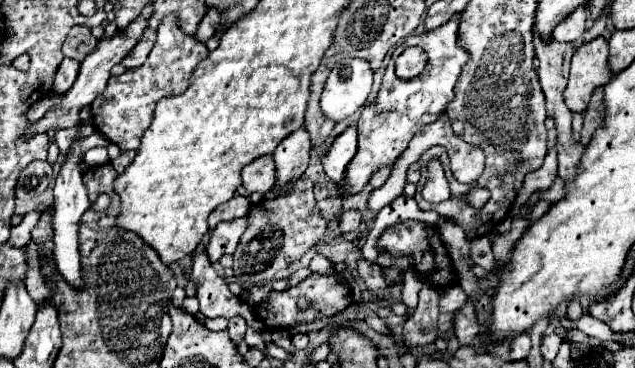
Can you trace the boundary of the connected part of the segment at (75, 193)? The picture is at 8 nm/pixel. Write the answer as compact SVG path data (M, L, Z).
M93 133L89 139L81 139L73 145L71 153L65 157L63 161L63 167L61 167L61 173L57 175L57 183L55 183L55 203L53 203L53 209L55 209L55 215L53 215L53 257L55 257L55 267L59 271L59 275L63 279L67 279L67 283L73 287L73 289L83 289L83 273L81 273L81 257L79 257L79 221L81 221L81 215L91 207L89 199L87 199L87 189L81 181L81 171L79 171L79 165L81 165L81 157L85 151L93 149L93 147L101 147L103 143L109 143L103 135L99 133Z

